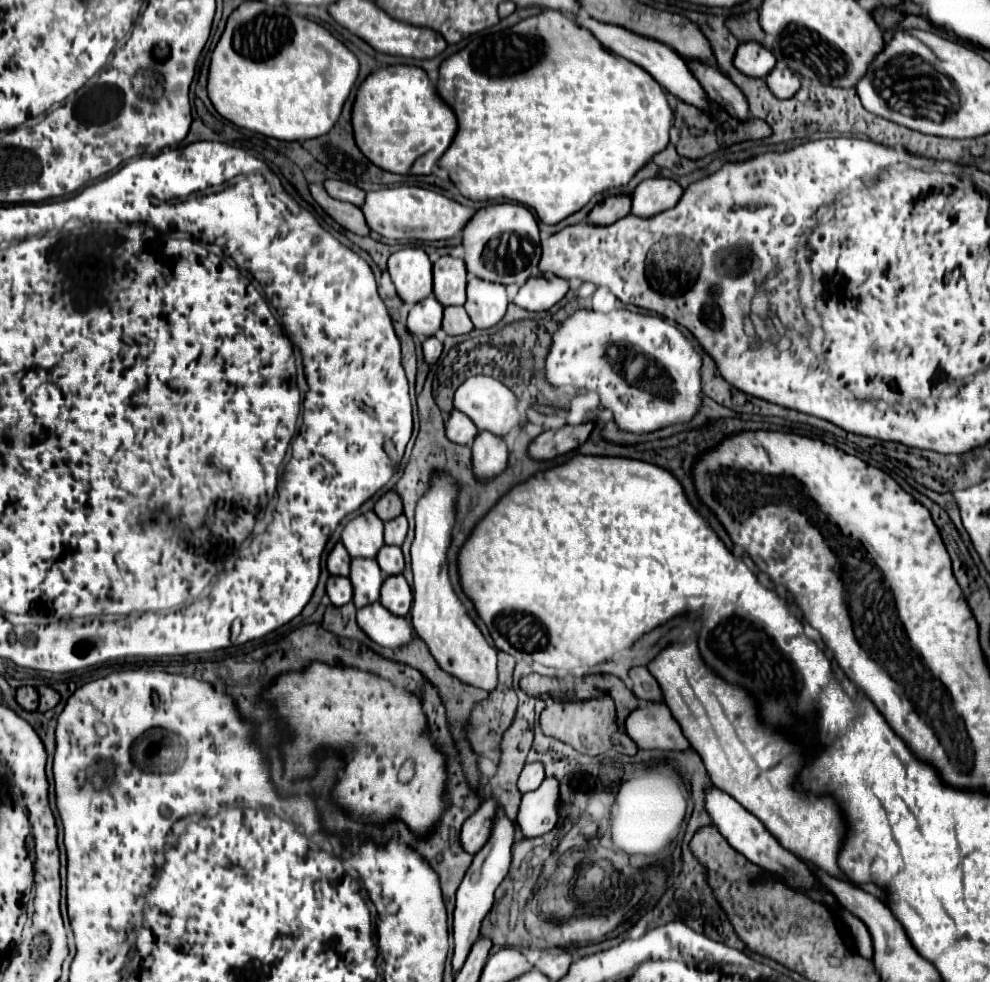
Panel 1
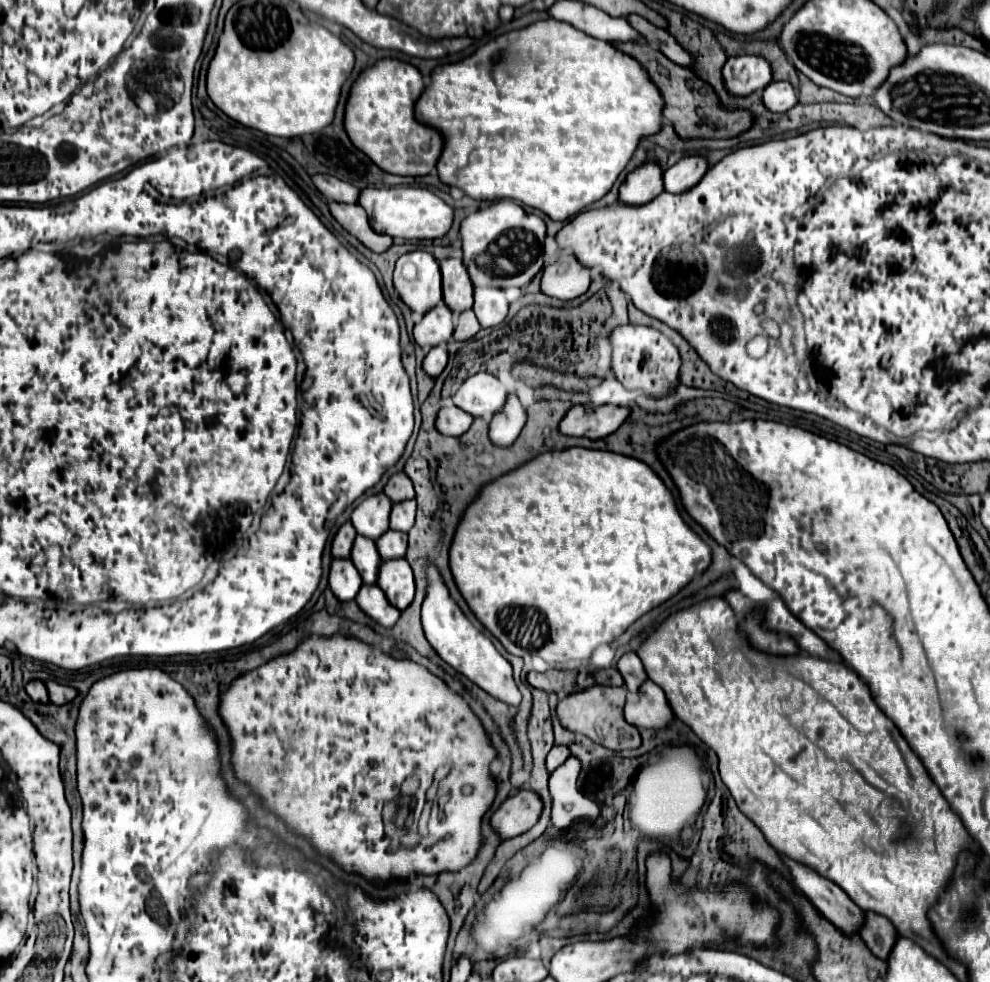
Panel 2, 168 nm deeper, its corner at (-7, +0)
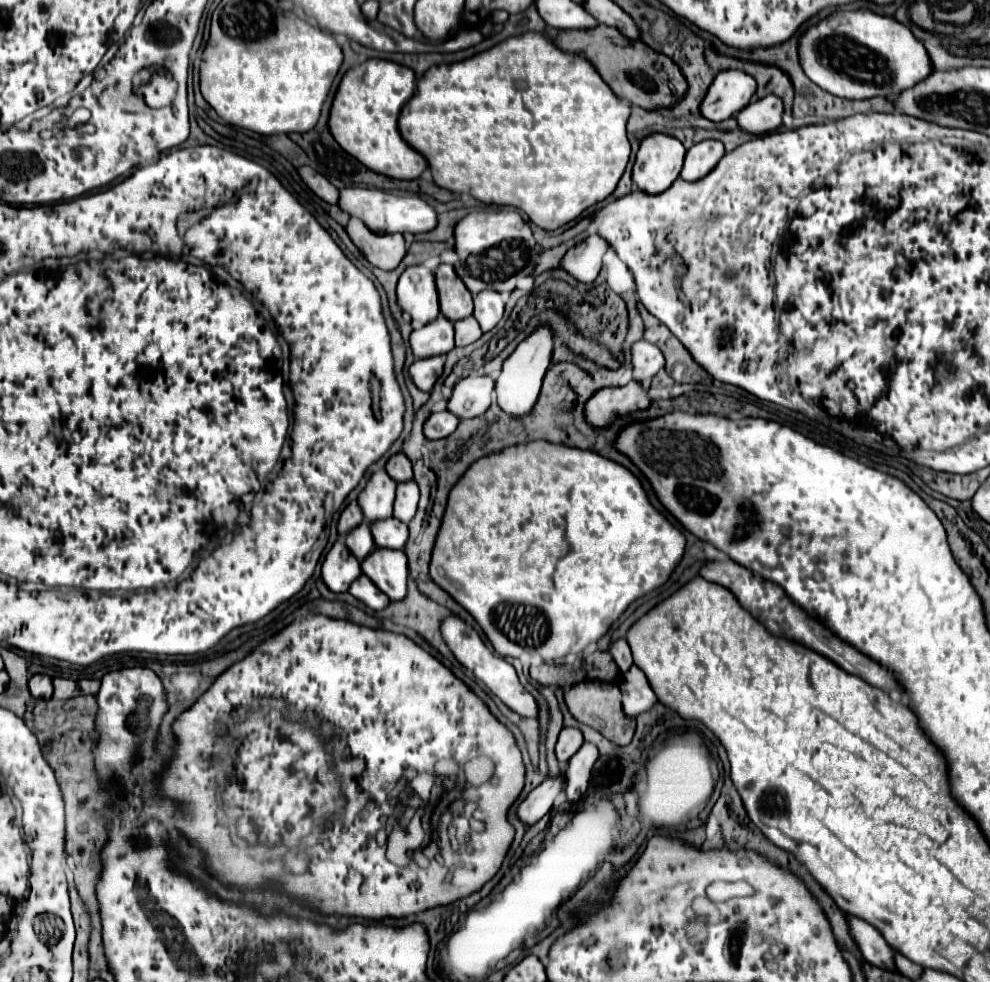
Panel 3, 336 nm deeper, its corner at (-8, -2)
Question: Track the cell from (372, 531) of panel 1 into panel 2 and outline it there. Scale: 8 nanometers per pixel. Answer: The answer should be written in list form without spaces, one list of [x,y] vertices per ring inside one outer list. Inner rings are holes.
[[[377,494],[371,498],[365,498],[351,514],[351,524],[355,526],[359,536],[377,540],[381,534],[389,530],[389,512],[391,502],[385,494]]]

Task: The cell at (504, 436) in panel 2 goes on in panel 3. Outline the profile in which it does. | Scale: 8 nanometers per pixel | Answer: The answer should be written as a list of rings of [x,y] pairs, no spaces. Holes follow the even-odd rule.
[[[540,324],[530,336],[526,336],[518,346],[516,350],[504,360],[504,366],[502,366],[502,372],[496,380],[496,394],[498,394],[498,406],[512,414],[512,416],[524,416],[532,410],[536,398],[538,398],[538,392],[540,392],[540,386],[542,386],[542,378],[550,366],[550,360],[552,360],[552,346],[554,346],[554,336],[552,336],[552,330],[550,326],[546,324]]]

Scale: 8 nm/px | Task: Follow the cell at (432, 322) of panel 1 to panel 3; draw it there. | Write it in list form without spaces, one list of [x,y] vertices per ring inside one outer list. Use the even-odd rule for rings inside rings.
[[[442,314],[410,334],[410,348],[416,358],[442,356],[454,348],[454,326]]]

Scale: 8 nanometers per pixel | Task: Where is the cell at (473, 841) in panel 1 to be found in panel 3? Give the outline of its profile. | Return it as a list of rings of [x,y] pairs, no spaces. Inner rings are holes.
[[[564,774],[546,778],[538,788],[534,788],[528,798],[518,806],[518,818],[532,826],[536,824],[544,814],[550,812],[554,798],[564,790]]]

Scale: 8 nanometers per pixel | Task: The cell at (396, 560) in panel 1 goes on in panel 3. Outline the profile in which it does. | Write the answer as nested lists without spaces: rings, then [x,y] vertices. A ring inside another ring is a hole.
[[[390,516],[388,520],[378,520],[376,524],[370,524],[370,530],[376,546],[380,548],[400,550],[408,540],[408,526],[400,520],[394,520],[394,516]]]

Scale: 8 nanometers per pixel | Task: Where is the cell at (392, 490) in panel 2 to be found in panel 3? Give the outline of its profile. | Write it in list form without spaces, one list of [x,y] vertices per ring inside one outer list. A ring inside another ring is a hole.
[[[402,452],[390,456],[390,460],[386,462],[386,470],[396,482],[404,482],[404,480],[412,478],[412,464],[410,464],[408,456],[404,456]]]

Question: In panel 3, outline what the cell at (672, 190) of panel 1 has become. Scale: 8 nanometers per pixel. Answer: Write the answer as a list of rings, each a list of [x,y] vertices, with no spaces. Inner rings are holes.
[[[702,140],[700,144],[692,146],[686,152],[686,160],[684,160],[680,178],[688,180],[688,182],[700,180],[718,164],[718,160],[722,156],[724,156],[724,146],[720,140]]]

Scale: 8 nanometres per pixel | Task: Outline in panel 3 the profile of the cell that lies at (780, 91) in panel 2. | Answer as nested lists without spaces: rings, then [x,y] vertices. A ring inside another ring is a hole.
[[[766,96],[760,100],[750,102],[744,110],[736,114],[736,122],[740,130],[760,136],[774,132],[782,124],[782,100],[778,96]]]

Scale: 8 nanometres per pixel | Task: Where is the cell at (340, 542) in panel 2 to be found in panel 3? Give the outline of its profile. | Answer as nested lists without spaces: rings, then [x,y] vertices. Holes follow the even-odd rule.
[[[352,500],[344,512],[340,514],[340,520],[338,520],[338,534],[344,536],[348,530],[352,530],[356,524],[360,524],[364,520],[364,514],[360,512],[360,506],[358,506],[358,500]]]

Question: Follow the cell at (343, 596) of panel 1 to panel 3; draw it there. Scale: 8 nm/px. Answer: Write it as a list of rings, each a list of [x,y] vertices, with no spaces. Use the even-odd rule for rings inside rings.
[[[336,542],[332,550],[326,554],[322,564],[322,580],[332,592],[346,592],[350,582],[360,576],[360,560],[348,552],[348,546],[344,542]]]

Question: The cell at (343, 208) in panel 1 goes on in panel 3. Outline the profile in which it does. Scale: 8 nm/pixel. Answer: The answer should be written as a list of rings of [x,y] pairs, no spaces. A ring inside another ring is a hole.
[[[350,218],[346,232],[364,258],[380,270],[394,270],[406,256],[406,242],[400,232],[374,234],[358,218]]]

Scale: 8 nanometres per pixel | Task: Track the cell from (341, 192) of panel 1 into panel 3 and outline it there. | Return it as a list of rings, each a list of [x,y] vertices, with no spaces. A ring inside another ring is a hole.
[[[302,166],[298,168],[300,178],[306,182],[306,186],[324,202],[328,204],[336,204],[338,202],[338,188],[334,188],[322,174],[318,174],[314,168],[310,166]]]

